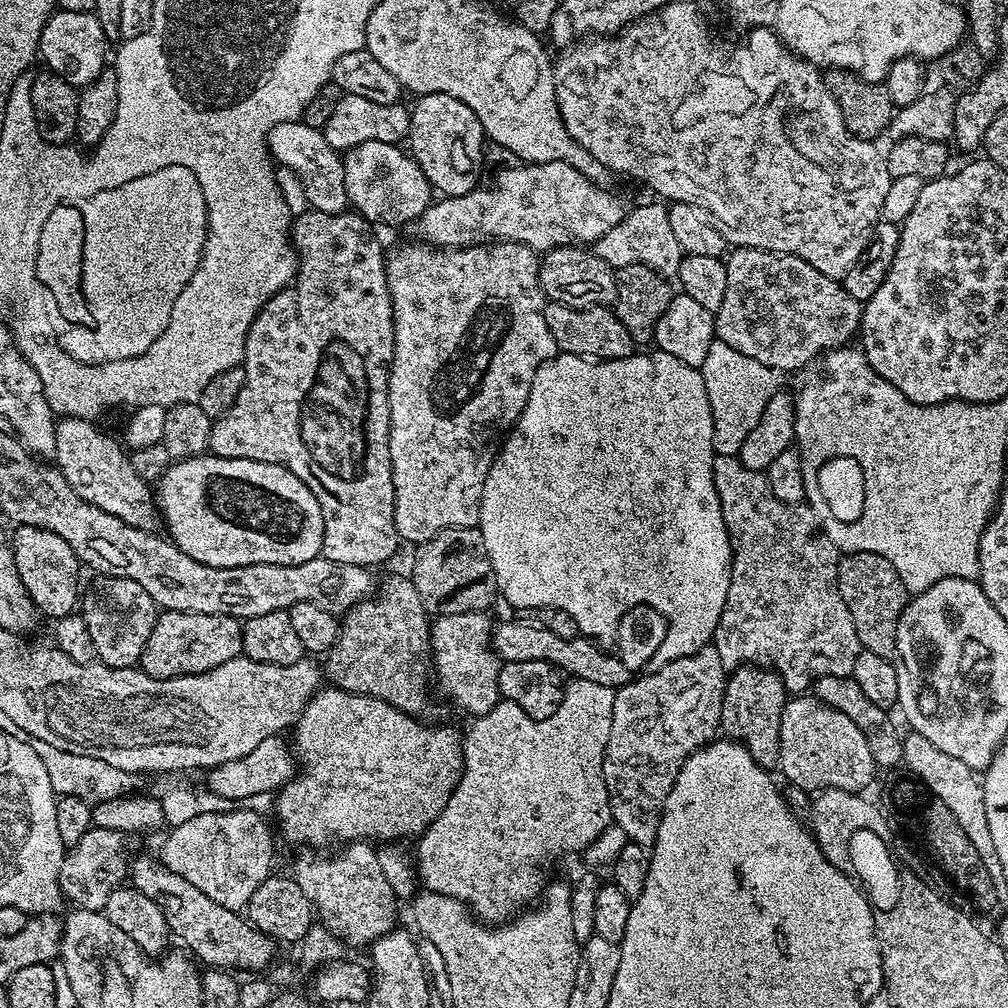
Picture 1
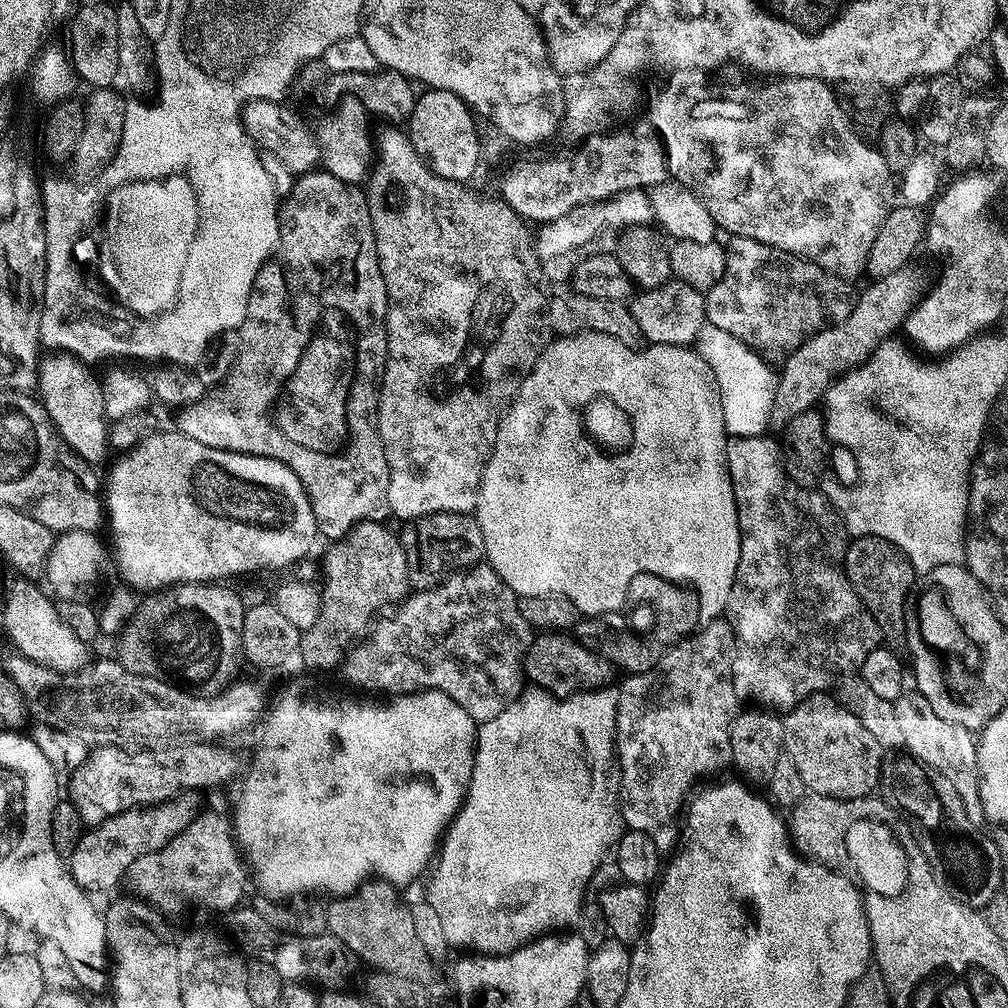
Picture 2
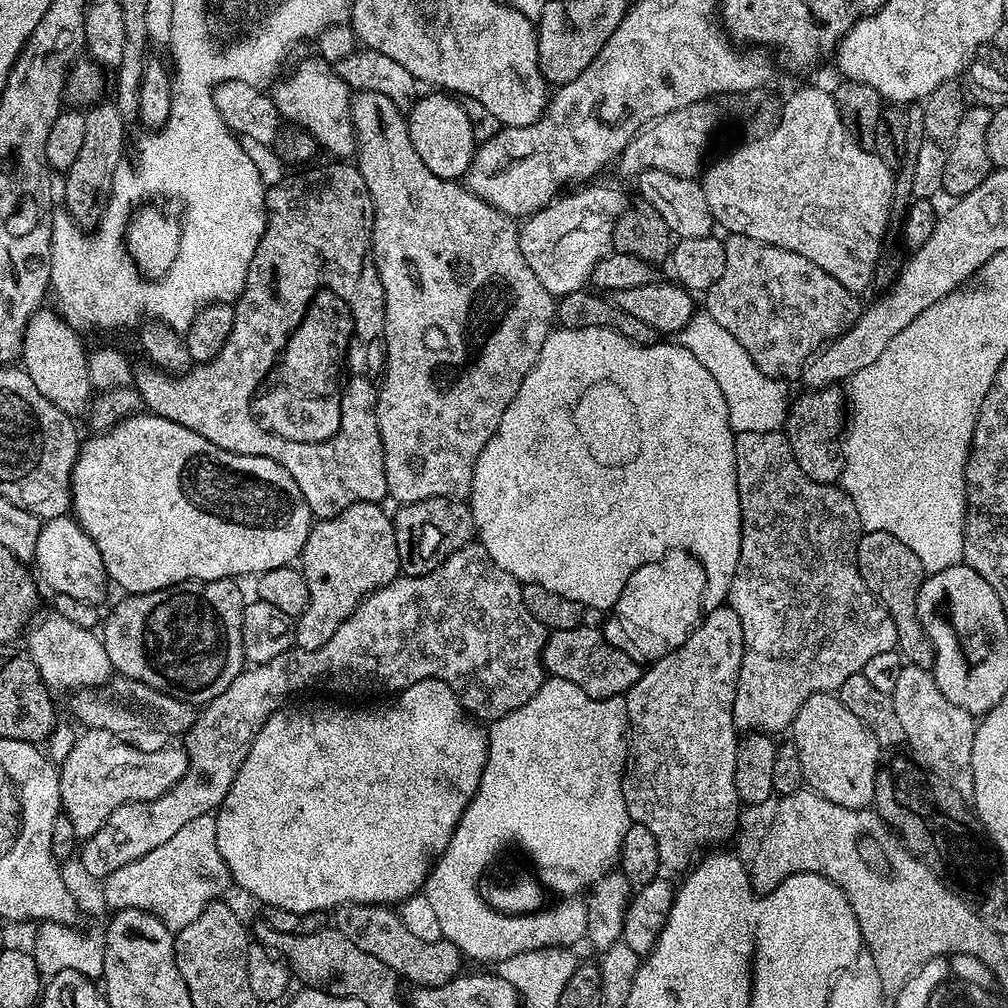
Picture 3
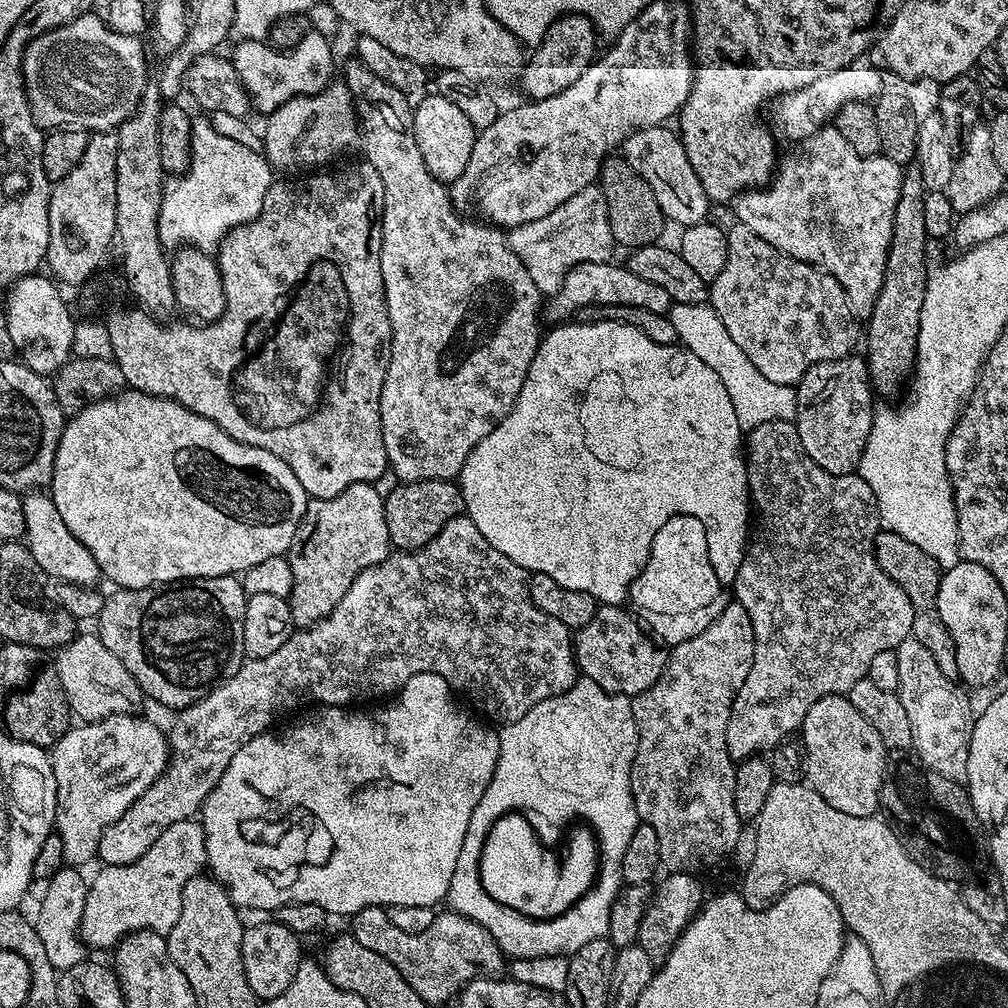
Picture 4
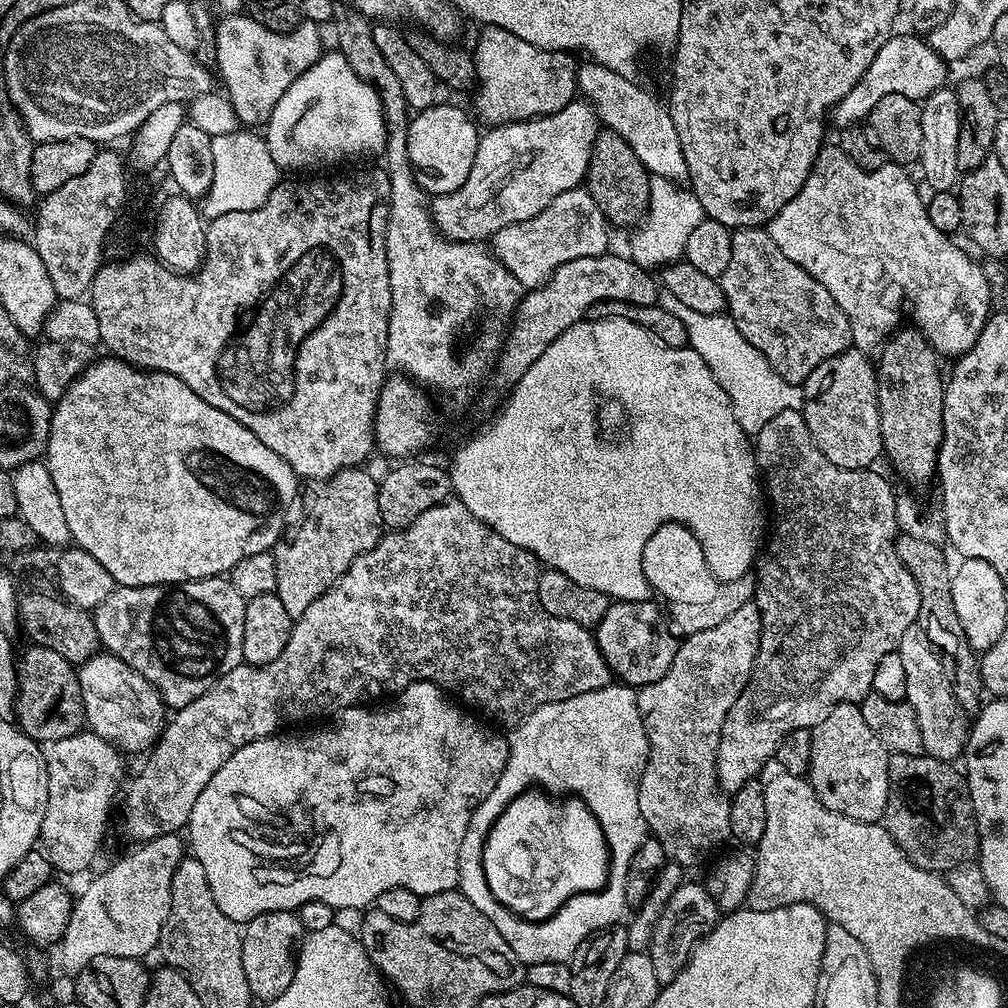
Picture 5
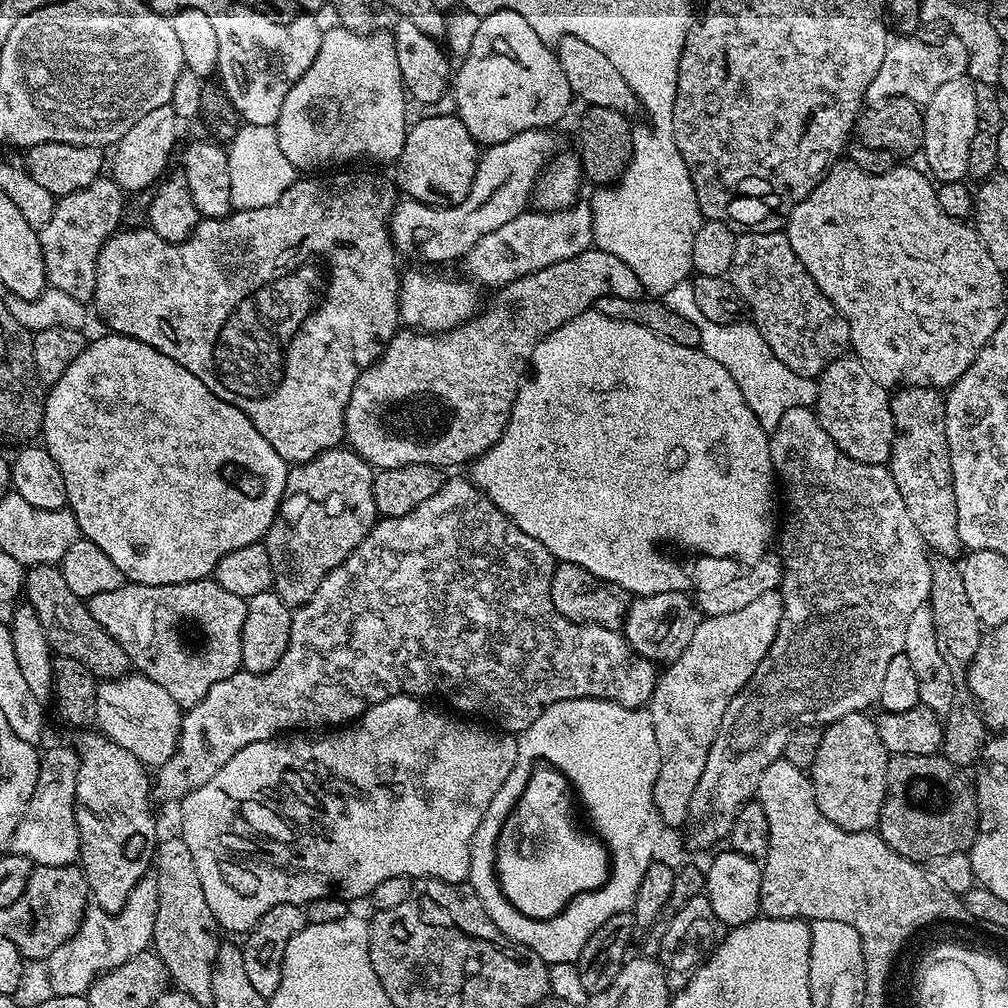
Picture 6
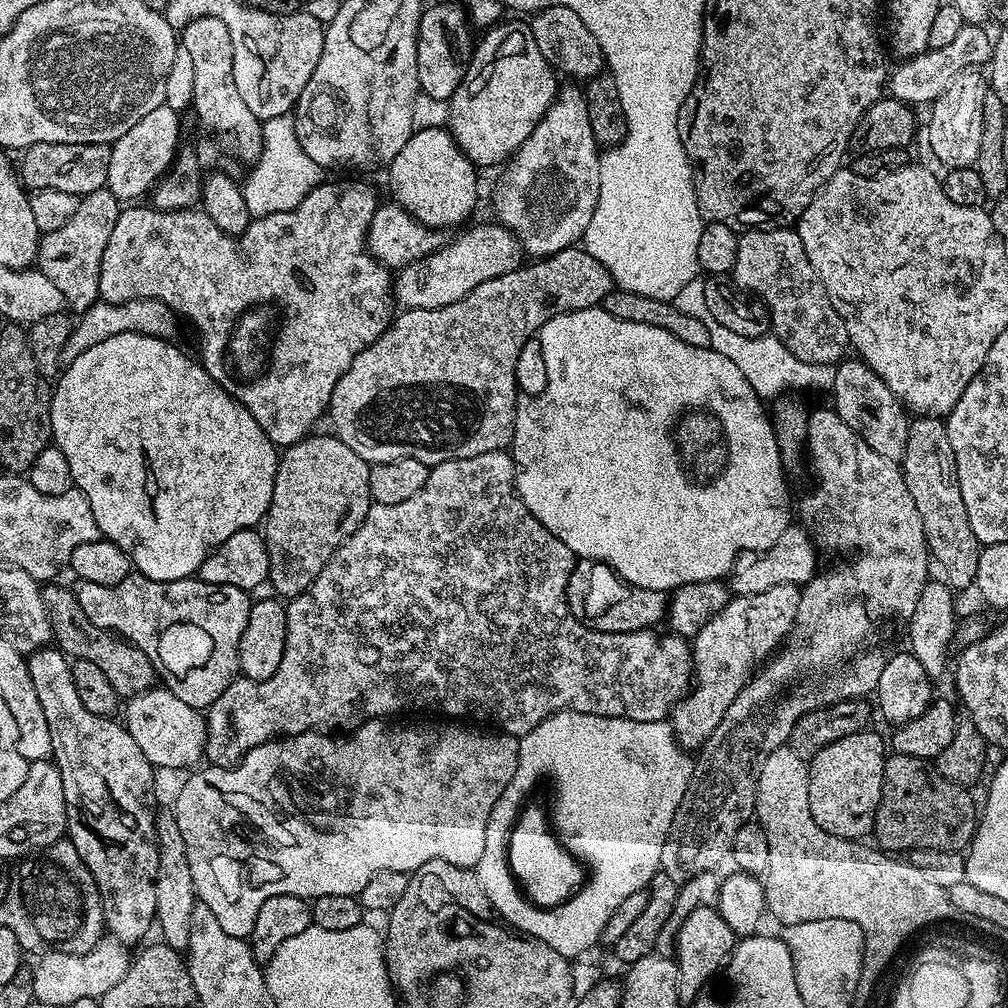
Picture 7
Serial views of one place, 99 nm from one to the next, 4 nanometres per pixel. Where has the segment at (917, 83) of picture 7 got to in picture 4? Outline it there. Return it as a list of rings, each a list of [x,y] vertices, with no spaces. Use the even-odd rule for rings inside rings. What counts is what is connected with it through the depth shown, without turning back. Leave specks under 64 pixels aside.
[[[867,55],[860,56],[846,67],[824,74],[817,81],[810,82],[809,86],[777,97],[770,106],[775,126],[773,129],[781,137],[788,132],[805,132],[810,137],[821,127],[822,122],[818,118],[833,119],[846,102],[873,101],[883,91],[883,71],[878,66],[877,69],[868,59]]]

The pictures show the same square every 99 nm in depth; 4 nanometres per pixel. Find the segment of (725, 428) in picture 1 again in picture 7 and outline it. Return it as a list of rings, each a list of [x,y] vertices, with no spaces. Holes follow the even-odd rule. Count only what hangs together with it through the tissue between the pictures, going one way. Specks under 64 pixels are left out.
[[[696,277],[686,284],[678,292],[673,300],[676,308],[682,310],[684,314],[704,321],[707,330],[710,331],[711,348],[724,358],[728,358],[734,366],[738,367],[743,377],[746,378],[751,388],[764,400],[770,400],[785,395],[786,390],[802,390],[810,386],[814,390],[824,390],[830,392],[835,383],[838,364],[806,363],[802,362],[796,355],[783,346],[777,336],[768,333],[758,338],[746,338],[745,335],[737,334],[734,330],[727,329],[722,323],[711,317],[710,310],[707,309],[705,298],[705,279]]]

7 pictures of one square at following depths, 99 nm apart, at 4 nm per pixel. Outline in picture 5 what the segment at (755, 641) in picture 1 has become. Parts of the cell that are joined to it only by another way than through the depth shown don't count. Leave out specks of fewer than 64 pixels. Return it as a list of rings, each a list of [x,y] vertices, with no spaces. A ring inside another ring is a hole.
[[[783,410],[782,413],[771,418],[766,426],[754,436],[754,451],[756,453],[756,467],[760,470],[763,487],[766,489],[766,500],[780,517],[776,520],[776,525],[771,525],[770,535],[759,553],[754,565],[755,576],[755,597],[754,603],[758,606],[760,617],[762,618],[762,638],[758,646],[758,654],[754,662],[754,670],[746,682],[746,686],[738,694],[738,702],[730,706],[730,714],[726,714],[726,722],[720,731],[720,745],[718,746],[718,762],[716,763],[716,782],[719,791],[725,794],[736,792],[742,786],[746,786],[748,780],[757,779],[764,768],[764,763],[771,761],[776,754],[776,747],[782,743],[789,732],[799,728],[809,730],[815,728],[834,706],[839,704],[851,704],[859,702],[872,691],[874,682],[874,670],[878,667],[878,662],[886,658],[886,654],[897,651],[902,642],[902,634],[910,630],[912,624],[917,623],[920,615],[920,591],[918,582],[914,582],[914,574],[906,568],[902,558],[898,558],[896,553],[896,541],[898,536],[898,525],[896,523],[896,501],[897,493],[892,493],[892,488],[887,480],[879,476],[876,470],[846,470],[834,466],[822,450],[812,441],[810,430],[804,421],[803,411]]]

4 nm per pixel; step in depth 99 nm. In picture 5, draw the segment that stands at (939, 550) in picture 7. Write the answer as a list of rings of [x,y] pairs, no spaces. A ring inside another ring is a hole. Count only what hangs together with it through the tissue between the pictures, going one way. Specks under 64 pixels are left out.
[[[914,326],[897,329],[881,345],[876,360],[876,393],[878,394],[879,422],[882,427],[883,453],[889,456],[899,474],[908,481],[922,486],[936,476],[937,454],[944,437],[942,406],[944,405],[945,379],[940,374],[938,354],[920,330]]]

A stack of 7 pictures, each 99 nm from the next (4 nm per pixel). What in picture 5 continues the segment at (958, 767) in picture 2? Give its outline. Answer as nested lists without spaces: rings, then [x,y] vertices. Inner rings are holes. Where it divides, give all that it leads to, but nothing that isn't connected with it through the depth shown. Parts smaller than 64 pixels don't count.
[[[918,622],[912,624],[910,630],[902,634],[898,651],[906,669],[906,703],[918,717],[924,752],[939,760],[959,761],[964,755],[964,748],[968,745],[970,716],[964,711],[958,698],[954,698],[954,690],[946,678],[940,654],[933,648],[922,625]]]

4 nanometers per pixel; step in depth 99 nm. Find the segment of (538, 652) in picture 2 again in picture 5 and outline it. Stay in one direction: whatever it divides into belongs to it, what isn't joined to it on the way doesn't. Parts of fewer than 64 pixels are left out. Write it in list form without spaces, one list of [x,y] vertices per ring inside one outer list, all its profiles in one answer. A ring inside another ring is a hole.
[[[617,600],[609,603],[606,614],[594,627],[596,645],[602,658],[613,673],[629,686],[658,682],[658,678],[670,670],[670,662],[674,662],[678,638],[668,627],[661,605],[659,608],[654,600]]]

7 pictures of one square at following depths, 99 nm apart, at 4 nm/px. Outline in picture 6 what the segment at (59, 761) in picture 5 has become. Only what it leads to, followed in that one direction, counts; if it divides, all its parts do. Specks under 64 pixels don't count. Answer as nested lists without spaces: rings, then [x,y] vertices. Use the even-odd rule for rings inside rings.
[[[75,747],[52,748],[43,753],[38,786],[10,841],[11,851],[29,856],[33,865],[72,864],[80,855],[80,835],[76,825],[76,774],[79,765]]]

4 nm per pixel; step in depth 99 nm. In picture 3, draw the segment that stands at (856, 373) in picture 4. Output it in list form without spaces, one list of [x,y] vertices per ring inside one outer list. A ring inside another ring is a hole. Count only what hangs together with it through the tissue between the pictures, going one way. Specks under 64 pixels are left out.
[[[831,386],[808,390],[804,394],[805,396],[800,396],[797,400],[795,397],[787,409],[788,445],[792,448],[798,466],[811,480],[823,484],[836,484],[840,479],[840,472],[844,470],[838,441],[846,424],[845,393],[839,387]]]

